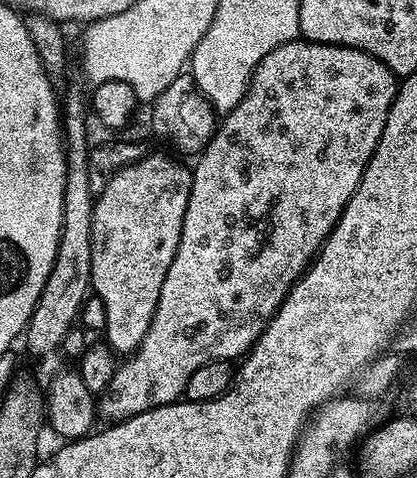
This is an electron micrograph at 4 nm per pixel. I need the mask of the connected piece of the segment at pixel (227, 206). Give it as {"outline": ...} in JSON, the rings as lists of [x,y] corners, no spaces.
{"outline":[[[301,37],[294,39],[290,43],[280,44],[276,49],[272,49],[272,53],[268,53],[263,57],[260,61],[260,65],[256,65],[256,69],[252,73],[250,83],[246,86],[246,92],[244,93],[242,100],[234,106],[231,111],[225,112],[224,118],[217,124],[217,130],[212,136],[210,143],[203,151],[201,151],[201,154],[197,156],[196,162],[198,162],[198,164],[193,164],[192,174],[190,177],[188,209],[184,209],[184,225],[182,226],[182,232],[180,233],[180,245],[176,249],[176,257],[172,257],[172,265],[168,265],[168,277],[164,277],[164,285],[160,285],[160,301],[156,301],[156,307],[151,315],[151,321],[148,325],[147,332],[144,333],[144,337],[140,341],[138,347],[135,348],[134,351],[129,352],[129,354],[123,358],[126,359],[123,363],[121,360],[121,362],[115,366],[114,376],[110,381],[108,381],[106,390],[101,392],[100,411],[101,414],[103,411],[103,413],[107,415],[107,420],[121,421],[128,417],[132,417],[136,413],[144,413],[153,407],[179,402],[179,400],[185,396],[186,386],[192,377],[192,373],[196,373],[196,369],[200,369],[200,365],[208,365],[209,363],[217,363],[219,361],[234,361],[234,358],[237,360],[239,357],[245,356],[247,352],[249,352],[255,341],[257,341],[257,339],[262,335],[262,330],[265,329],[266,324],[270,322],[270,318],[277,313],[278,307],[281,303],[283,303],[283,301],[285,301],[286,294],[289,293],[290,288],[302,278],[306,268],[310,266],[312,260],[315,256],[317,256],[318,252],[321,251],[322,244],[325,243],[326,238],[330,236],[330,231],[336,226],[336,224],[338,224],[338,218],[342,215],[342,210],[346,208],[348,201],[354,196],[358,186],[361,185],[362,175],[366,171],[366,162],[372,157],[372,153],[380,141],[382,130],[388,121],[388,109],[396,97],[399,82],[399,76],[395,75],[390,68],[384,66],[380,60],[376,57],[372,57],[366,51],[361,51],[355,47],[341,47],[335,43],[312,43],[309,39]]]}

